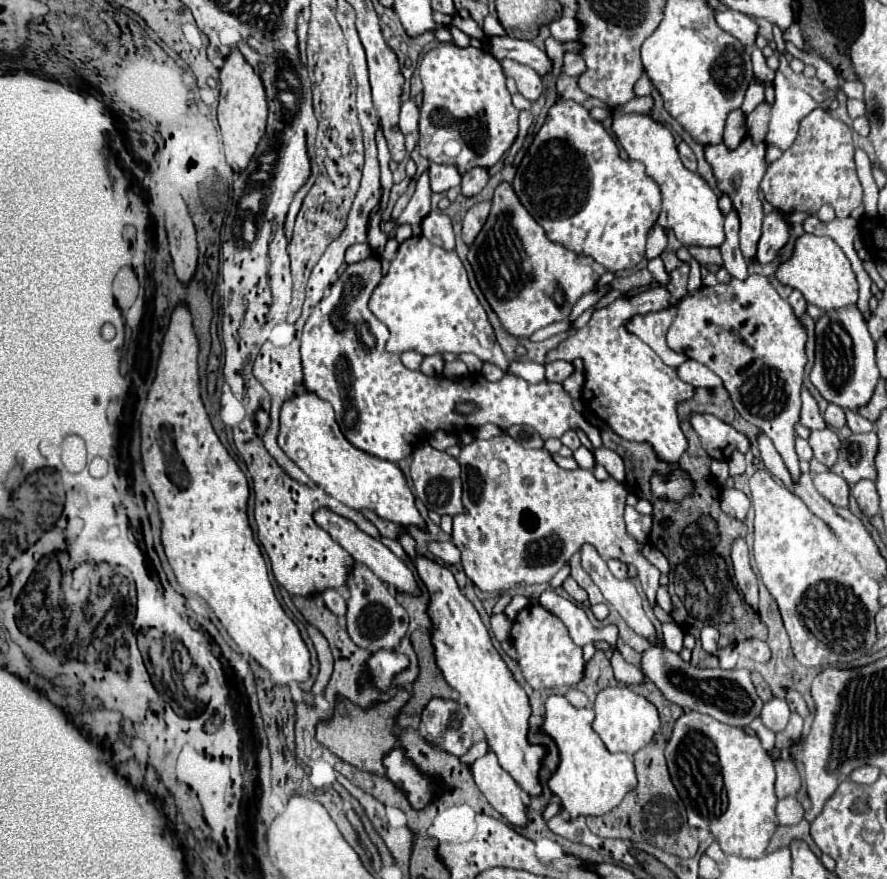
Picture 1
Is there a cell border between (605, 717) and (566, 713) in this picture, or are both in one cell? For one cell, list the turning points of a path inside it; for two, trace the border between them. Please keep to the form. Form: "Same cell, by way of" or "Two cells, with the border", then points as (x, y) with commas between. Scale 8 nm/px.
Two cells, with the border (591, 705), (595, 710), (595, 720), (592, 728), (600, 736), (606, 748), (613, 753), (624, 753), (634, 756)

